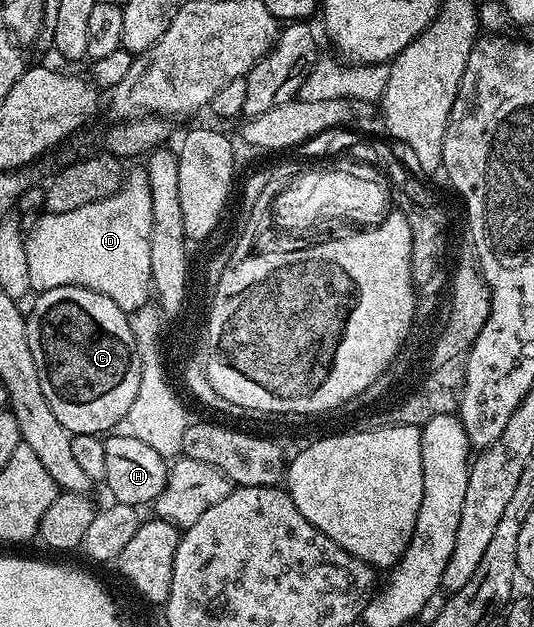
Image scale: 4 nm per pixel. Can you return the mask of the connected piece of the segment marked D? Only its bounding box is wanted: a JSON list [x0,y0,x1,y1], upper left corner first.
[25,168,153,311]

